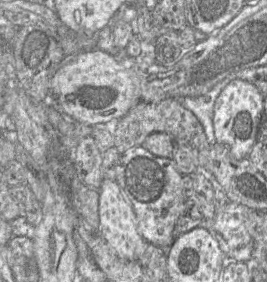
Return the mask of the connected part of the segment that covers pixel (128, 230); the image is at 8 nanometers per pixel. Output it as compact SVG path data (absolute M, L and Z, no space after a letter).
M103 180L98 191L98 234L119 258L137 261L147 242L138 231L137 218L128 198L116 181Z

